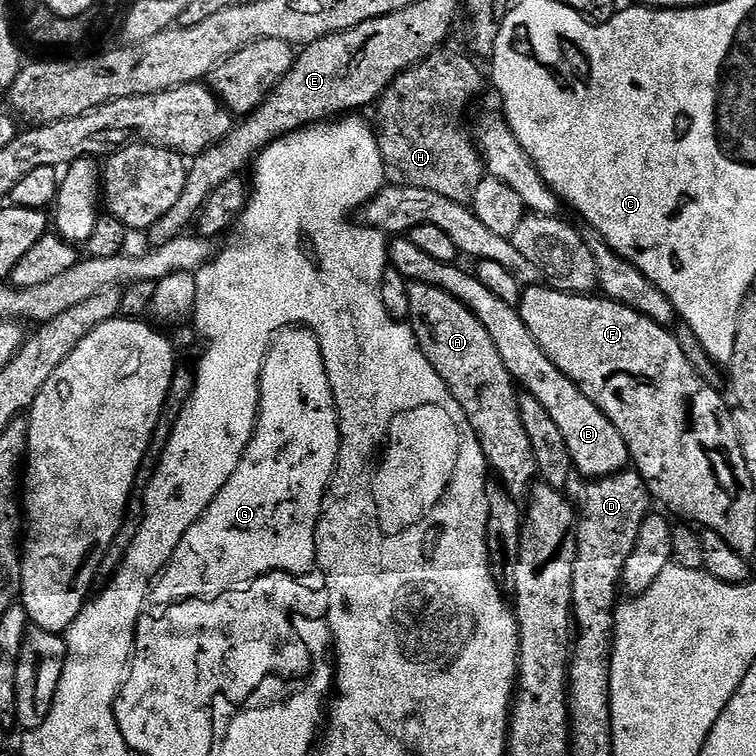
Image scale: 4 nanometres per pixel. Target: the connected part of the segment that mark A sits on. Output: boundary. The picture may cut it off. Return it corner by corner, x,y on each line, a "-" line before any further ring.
409,283
410,314
407,323
412,325
422,354
444,379
450,394
462,406
470,426
482,446
495,479
504,485
510,495
527,497
537,479
536,459
518,414
518,385
506,370
498,346
494,346
486,326
458,298
446,290
429,284

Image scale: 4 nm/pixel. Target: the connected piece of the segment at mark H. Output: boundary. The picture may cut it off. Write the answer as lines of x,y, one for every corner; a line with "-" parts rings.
448,46
441,47
431,52
422,62
398,74
381,93
374,108
374,131
384,163
384,178
388,184
434,190
434,194
442,194
442,198
450,198
459,204
468,204
474,190
478,190
478,182
482,182
486,175
484,158
473,133
471,136
466,129
460,128
455,111
462,111
463,105
470,103
483,90
486,76
476,69
475,59
465,56
460,52
451,52

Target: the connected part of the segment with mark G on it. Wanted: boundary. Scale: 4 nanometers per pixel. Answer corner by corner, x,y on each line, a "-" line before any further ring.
289,326
281,328
271,337
268,345
268,356
264,359
262,374
260,375
260,415
256,418
256,428
252,431
252,441
248,443
248,449
244,457
238,462
234,470
232,484
224,488
224,496
220,500
210,502
212,512
188,532
188,540
180,544
180,552
176,552
176,560
172,560
172,568
164,574
164,580
160,580
160,588
156,588
156,600
165,601
189,597
194,600
200,593
217,593
237,582
250,583
255,579
254,573
265,569
285,569
289,574
301,570
312,570
317,567
316,562
316,523
320,520
320,512
324,509
324,495
328,493
328,484
336,475
336,459
340,449
340,415
334,402
334,394
330,390
330,378
326,374
326,366
322,358
322,350
316,335
303,326

